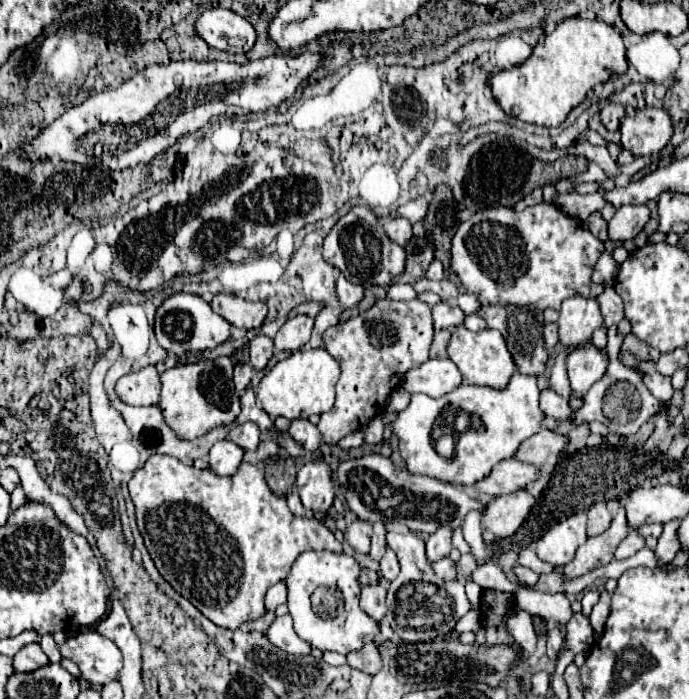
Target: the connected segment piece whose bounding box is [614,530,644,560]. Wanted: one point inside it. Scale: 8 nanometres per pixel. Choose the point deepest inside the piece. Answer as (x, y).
(632, 543)

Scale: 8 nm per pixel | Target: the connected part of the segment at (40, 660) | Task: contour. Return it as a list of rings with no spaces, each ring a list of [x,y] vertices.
[[[26,644],[14,658],[12,666],[16,672],[32,672],[40,666],[48,664],[48,656],[42,652],[40,644]]]

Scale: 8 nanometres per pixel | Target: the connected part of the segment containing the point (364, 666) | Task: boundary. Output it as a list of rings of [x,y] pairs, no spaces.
[[[374,642],[372,644],[366,644],[364,648],[360,648],[356,652],[350,652],[346,656],[346,660],[348,660],[348,666],[352,666],[352,668],[356,668],[360,672],[366,672],[370,676],[374,676],[382,668],[378,646]]]

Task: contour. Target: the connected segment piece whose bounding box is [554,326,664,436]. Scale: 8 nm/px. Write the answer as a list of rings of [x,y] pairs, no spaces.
[[[610,326],[608,328],[608,354],[612,356],[612,364],[608,366],[608,372],[604,374],[604,380],[598,380],[590,392],[582,398],[582,406],[574,412],[574,416],[570,420],[562,420],[558,424],[558,428],[554,428],[556,434],[568,434],[572,428],[580,426],[580,424],[590,424],[594,420],[602,422],[612,434],[620,434],[620,436],[630,436],[636,434],[638,428],[648,422],[648,418],[652,418],[654,414],[658,414],[664,406],[644,388],[640,376],[636,376],[636,372],[632,372],[630,368],[624,368],[618,360],[620,354],[620,346],[622,346],[624,336],[618,332],[618,326]]]

